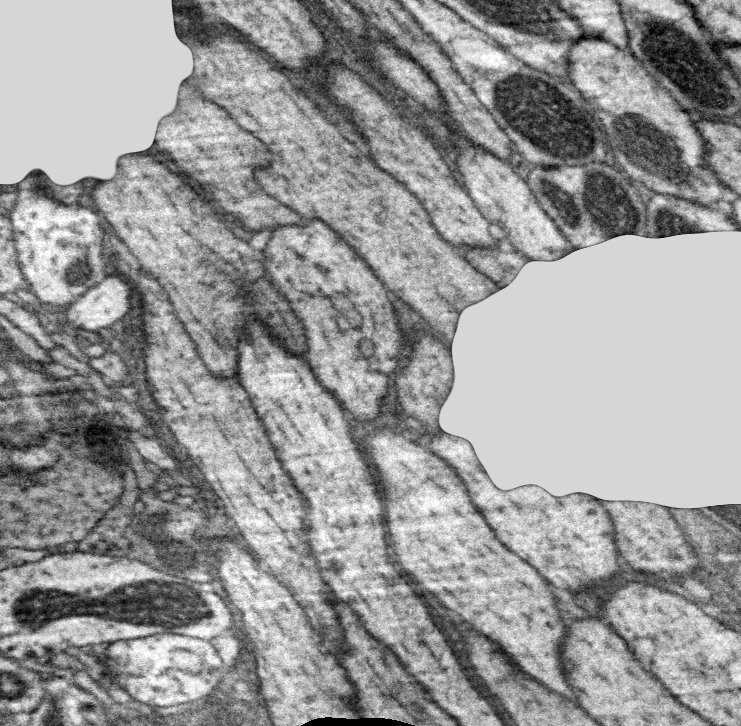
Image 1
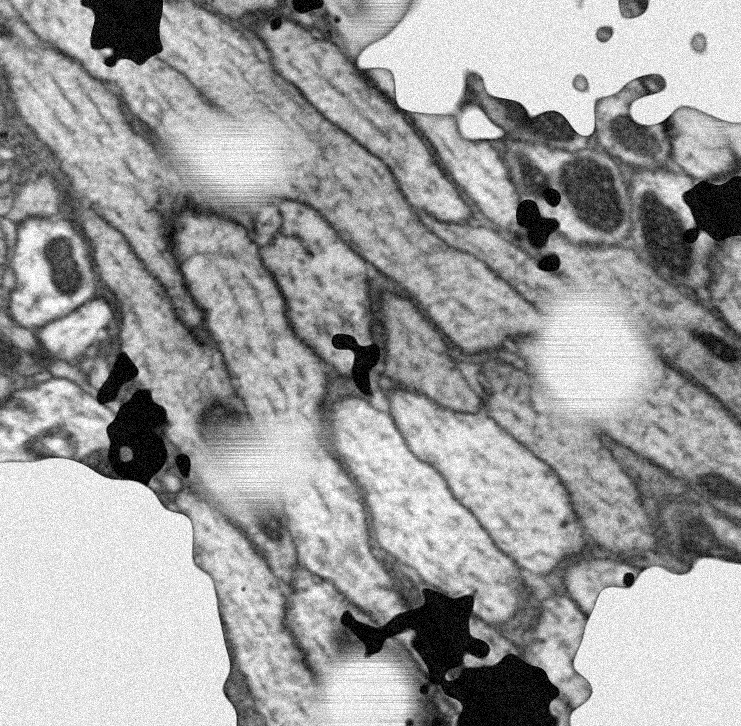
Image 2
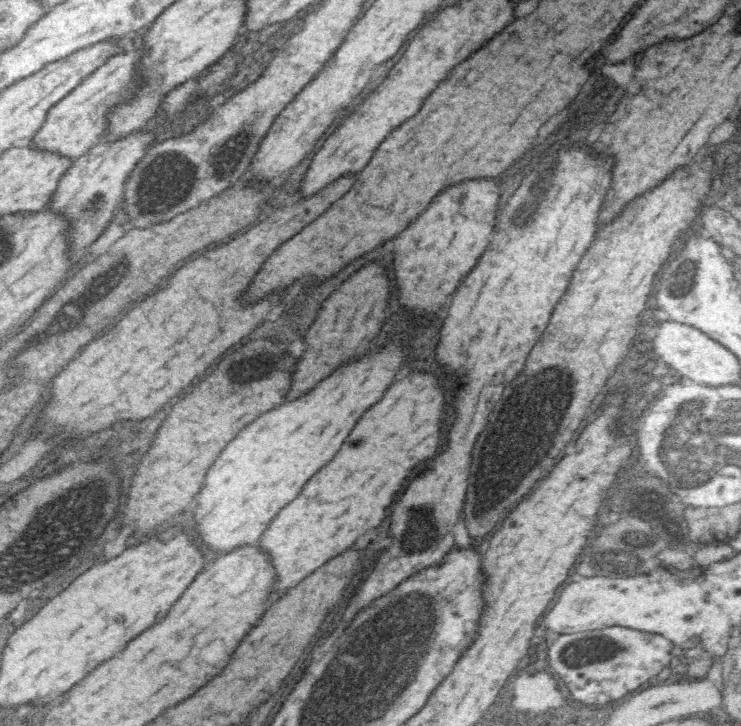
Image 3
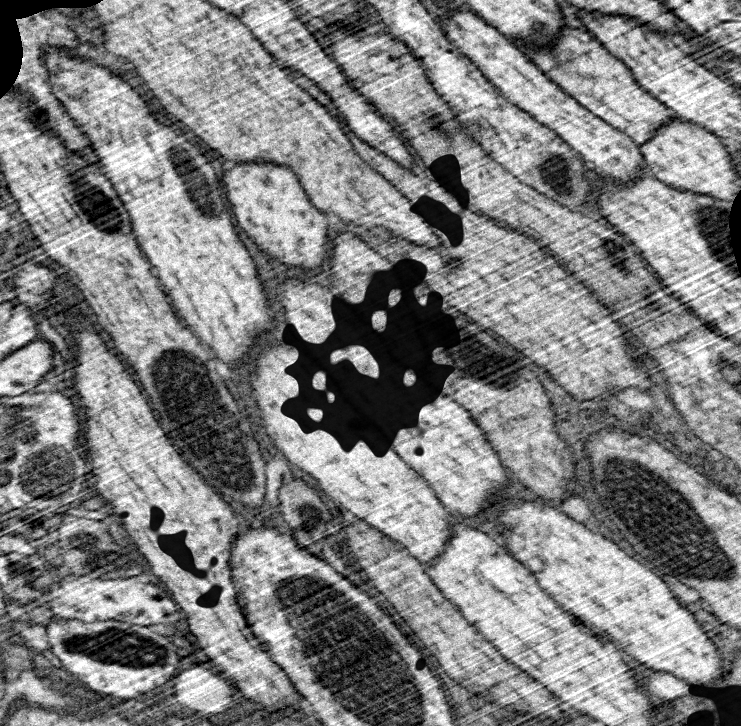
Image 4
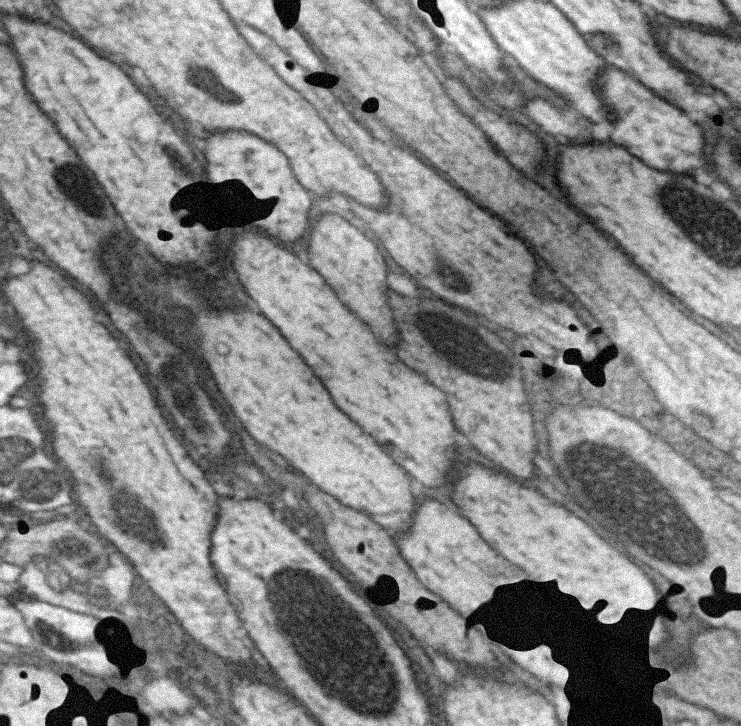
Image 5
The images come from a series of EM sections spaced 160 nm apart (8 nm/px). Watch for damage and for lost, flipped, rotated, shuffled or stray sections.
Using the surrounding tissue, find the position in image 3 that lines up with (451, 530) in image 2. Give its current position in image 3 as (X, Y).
(289, 530)

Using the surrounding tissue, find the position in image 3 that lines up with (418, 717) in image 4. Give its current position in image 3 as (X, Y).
(322, 717)

